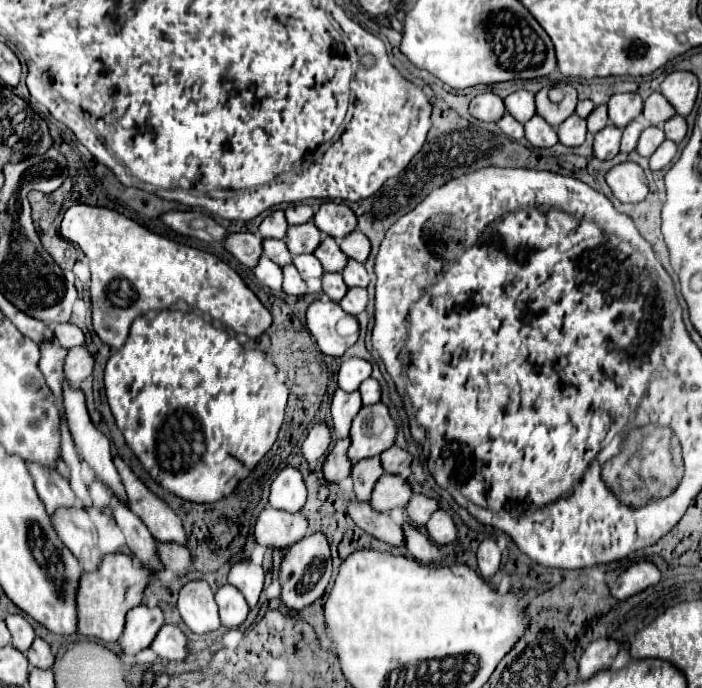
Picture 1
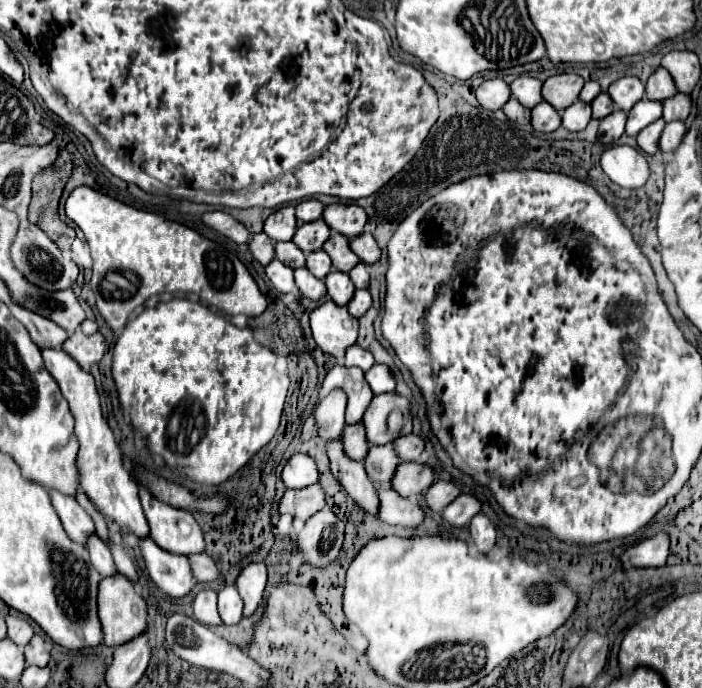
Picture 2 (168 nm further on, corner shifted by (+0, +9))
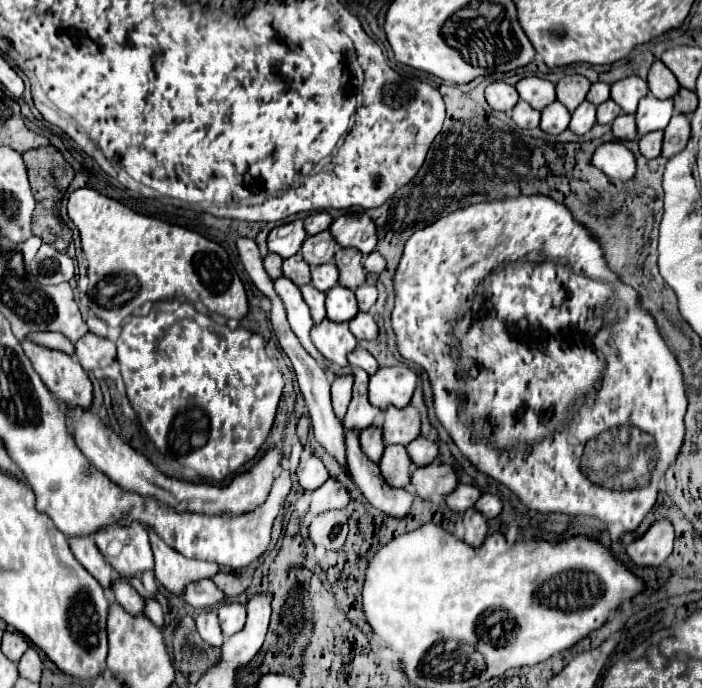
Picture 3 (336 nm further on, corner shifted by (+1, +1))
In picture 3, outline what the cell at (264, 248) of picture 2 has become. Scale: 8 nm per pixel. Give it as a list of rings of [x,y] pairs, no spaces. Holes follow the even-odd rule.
[[[268,253],[264,257],[264,269],[272,279],[280,277],[282,275],[282,257],[278,257],[276,253]]]

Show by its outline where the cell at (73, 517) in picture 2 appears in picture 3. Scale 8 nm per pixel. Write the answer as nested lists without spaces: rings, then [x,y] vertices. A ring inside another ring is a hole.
[[[70,537],[68,543],[70,543],[74,557],[100,581],[104,589],[108,589],[114,575],[112,575],[110,565],[106,565],[106,559],[102,557],[102,553],[98,553],[94,539],[92,537]]]

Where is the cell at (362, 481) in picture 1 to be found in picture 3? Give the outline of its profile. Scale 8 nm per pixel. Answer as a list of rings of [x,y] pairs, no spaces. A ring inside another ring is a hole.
[[[386,445],[384,455],[378,465],[380,465],[380,473],[386,479],[386,483],[390,483],[394,487],[408,487],[410,485],[412,463],[408,459],[404,445]]]

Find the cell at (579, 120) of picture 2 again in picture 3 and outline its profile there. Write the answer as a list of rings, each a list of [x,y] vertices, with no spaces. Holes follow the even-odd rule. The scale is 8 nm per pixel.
[[[584,101],[572,113],[572,121],[570,121],[568,129],[574,131],[576,135],[584,135],[584,133],[588,133],[592,129],[594,123],[596,123],[596,107],[590,105],[588,101]]]

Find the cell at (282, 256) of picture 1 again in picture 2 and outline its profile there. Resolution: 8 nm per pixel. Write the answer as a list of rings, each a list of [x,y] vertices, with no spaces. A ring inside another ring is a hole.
[[[275,243],[275,251],[277,251],[277,259],[291,267],[291,269],[299,269],[299,267],[305,267],[305,255],[303,251],[295,245],[295,243]]]

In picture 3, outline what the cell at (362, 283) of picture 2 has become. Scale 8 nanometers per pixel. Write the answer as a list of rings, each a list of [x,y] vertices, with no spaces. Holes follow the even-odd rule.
[[[360,285],[354,293],[356,293],[356,299],[358,299],[358,307],[362,311],[370,311],[372,305],[376,303],[376,297],[378,297],[374,285]]]

